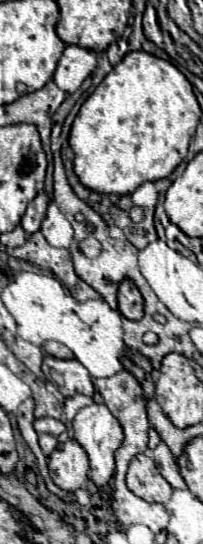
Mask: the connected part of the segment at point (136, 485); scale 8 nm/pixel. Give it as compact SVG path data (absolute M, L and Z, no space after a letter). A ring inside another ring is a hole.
M137 455L127 471L127 487L145 501L167 503L173 495L173 487L157 471L155 463L147 455Z

